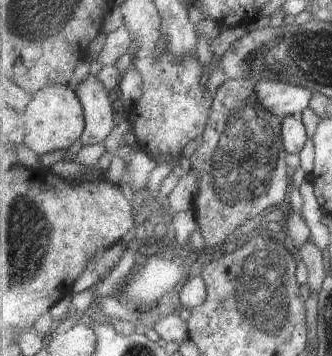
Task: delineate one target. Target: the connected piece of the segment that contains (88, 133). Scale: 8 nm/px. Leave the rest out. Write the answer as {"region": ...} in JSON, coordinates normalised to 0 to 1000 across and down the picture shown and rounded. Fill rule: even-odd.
{"region":[[[265,211],[229,258],[256,315],[256,371],[235,413],[307,407],[349,354],[331,258],[295,211]]]}

